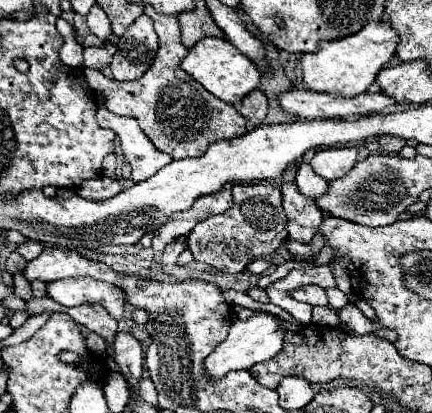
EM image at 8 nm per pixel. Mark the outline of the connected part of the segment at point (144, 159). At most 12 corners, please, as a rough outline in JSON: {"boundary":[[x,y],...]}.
{"boundary":[[98,108],[98,124],[120,138],[132,180],[148,180],[172,158],[154,150],[134,118]]}

